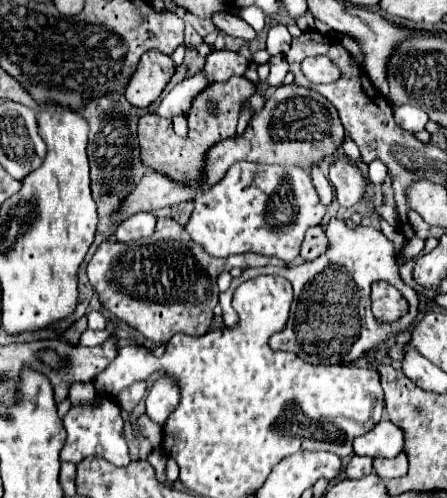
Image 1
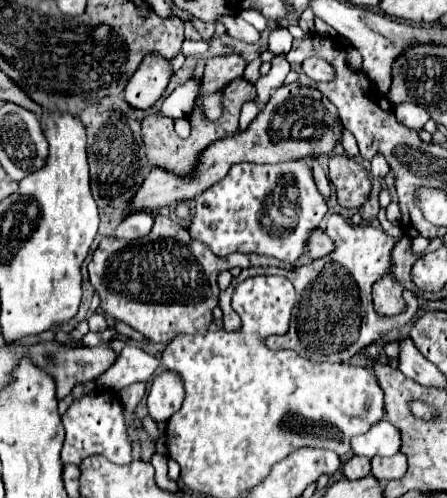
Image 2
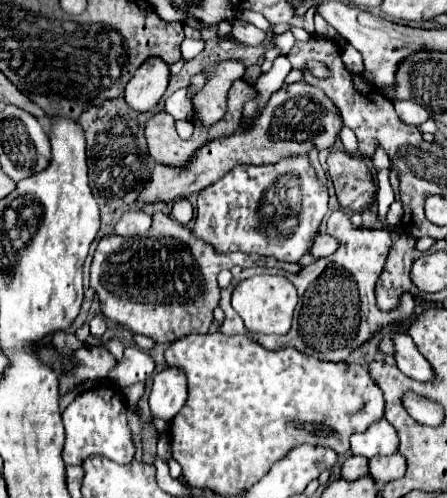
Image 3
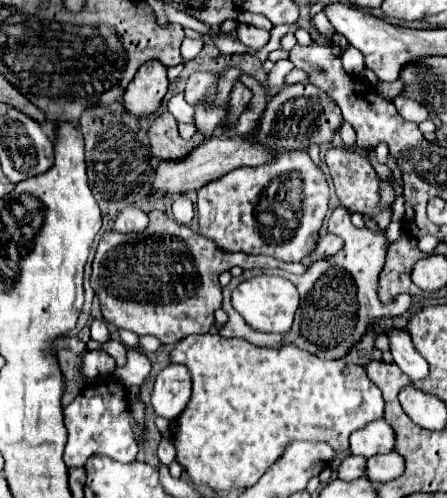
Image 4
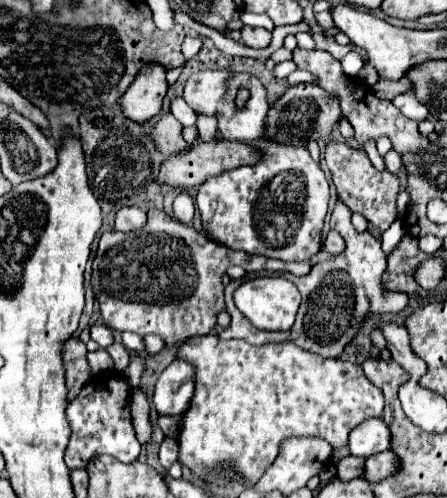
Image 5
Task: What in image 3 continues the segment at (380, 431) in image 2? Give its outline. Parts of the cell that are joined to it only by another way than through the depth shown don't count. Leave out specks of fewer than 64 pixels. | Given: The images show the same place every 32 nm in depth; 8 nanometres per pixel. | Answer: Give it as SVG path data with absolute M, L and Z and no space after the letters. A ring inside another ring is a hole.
M382 418L370 424L364 432L352 434L350 444L352 444L350 448L352 454L360 454L366 458L372 458L376 454L388 456L388 454L394 454L398 448L398 434L392 428L392 424L388 424L388 420Z

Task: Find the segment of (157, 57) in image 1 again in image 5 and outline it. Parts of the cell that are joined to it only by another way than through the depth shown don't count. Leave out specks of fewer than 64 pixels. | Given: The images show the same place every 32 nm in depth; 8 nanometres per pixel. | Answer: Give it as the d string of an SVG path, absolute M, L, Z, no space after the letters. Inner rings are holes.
M148 64L120 98L120 108L130 120L146 122L160 112L166 90L166 70L160 64Z

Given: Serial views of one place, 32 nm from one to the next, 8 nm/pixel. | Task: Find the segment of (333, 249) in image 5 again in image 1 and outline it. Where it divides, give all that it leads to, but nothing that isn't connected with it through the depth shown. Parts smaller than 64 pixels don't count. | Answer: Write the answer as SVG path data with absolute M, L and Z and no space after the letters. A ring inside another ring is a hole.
M312 226L308 228L306 236L304 236L304 242L302 242L302 250L300 250L300 256L304 260L314 260L318 258L320 254L324 254L328 250L328 238L324 234L324 230L320 226Z

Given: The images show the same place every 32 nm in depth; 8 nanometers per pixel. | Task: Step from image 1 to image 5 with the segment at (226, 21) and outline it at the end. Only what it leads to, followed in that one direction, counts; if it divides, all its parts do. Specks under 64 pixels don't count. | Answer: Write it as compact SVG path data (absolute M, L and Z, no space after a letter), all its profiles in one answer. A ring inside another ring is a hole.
M250 26L242 28L242 42L250 48L256 48L256 50L268 48L270 40L272 40L272 34L264 28L250 28Z

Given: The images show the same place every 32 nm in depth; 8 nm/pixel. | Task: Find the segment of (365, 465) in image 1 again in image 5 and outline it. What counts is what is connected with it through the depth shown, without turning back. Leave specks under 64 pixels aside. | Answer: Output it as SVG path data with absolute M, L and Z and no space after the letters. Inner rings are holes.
M346 456L346 458L342 458L342 460L336 464L336 470L338 470L338 478L340 478L342 482L360 478L360 476L364 474L364 458Z

